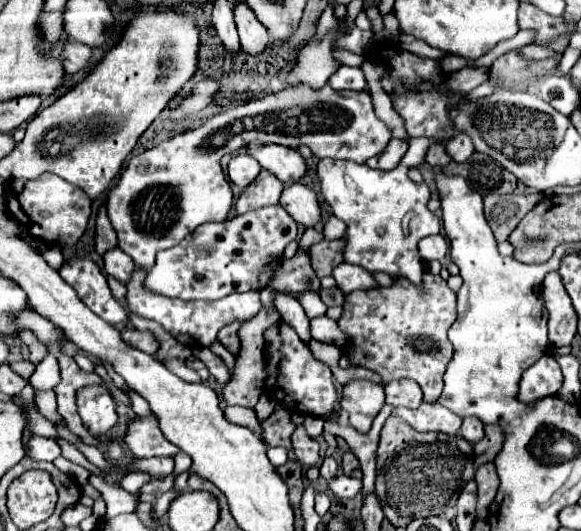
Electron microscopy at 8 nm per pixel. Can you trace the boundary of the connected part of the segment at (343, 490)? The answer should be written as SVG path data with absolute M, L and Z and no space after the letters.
M340 473L336 479L330 481L330 489L340 499L354 499L362 491L362 481L354 479L354 477L346 477L344 473Z

